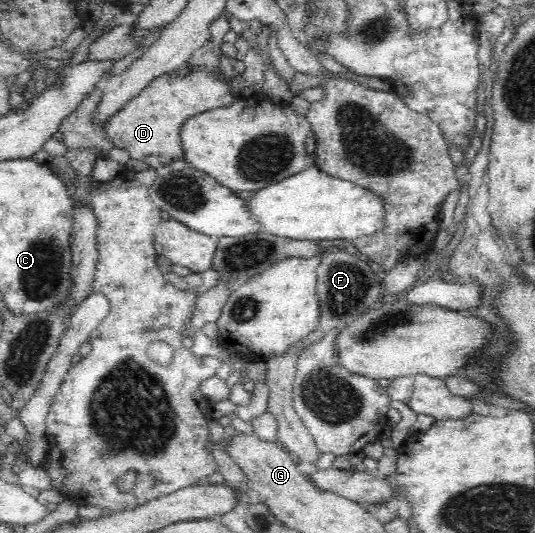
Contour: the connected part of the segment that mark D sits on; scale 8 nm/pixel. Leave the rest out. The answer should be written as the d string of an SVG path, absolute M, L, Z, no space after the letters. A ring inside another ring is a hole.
M227 18L214 20L211 24L211 40L187 60L187 67L190 68L187 75L180 76L172 72L155 78L138 96L129 100L122 110L110 117L105 124L105 134L110 142L118 148L126 149L134 160L142 160L154 167L158 174L168 174L171 171L170 164L184 156L181 128L186 120L201 112L231 105L239 97L239 94L232 92L228 81L218 70L222 54L220 47L230 30Z

